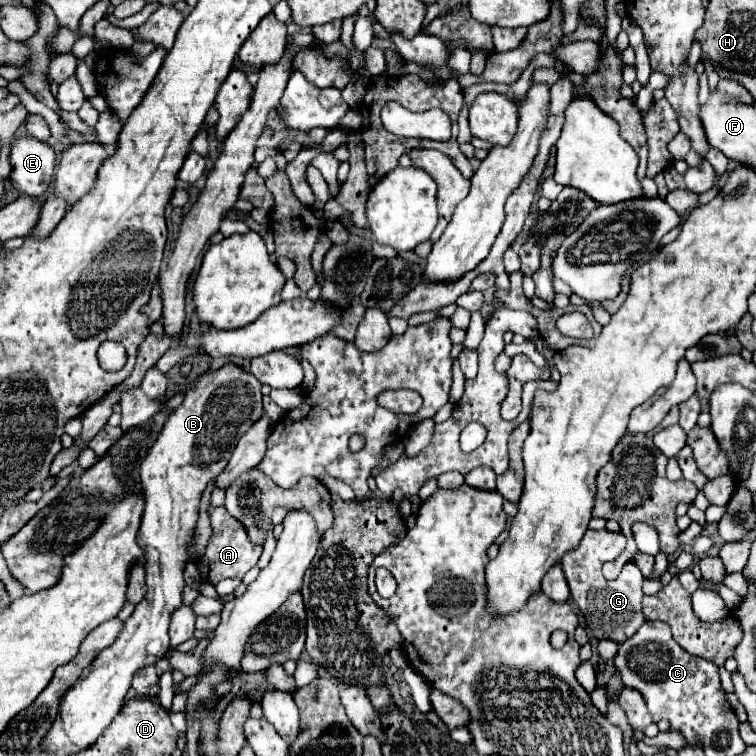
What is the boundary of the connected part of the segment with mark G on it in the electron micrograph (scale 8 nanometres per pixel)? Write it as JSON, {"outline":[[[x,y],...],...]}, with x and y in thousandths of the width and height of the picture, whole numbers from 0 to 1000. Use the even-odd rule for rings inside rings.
{"outline":[[[778,700],[775,708],[770,710],[770,718],[759,726],[759,729],[751,729],[746,737],[743,737],[743,753],[746,753],[746,761],[749,761],[749,769],[754,774],[754,784],[757,784],[757,792],[762,795],[762,800],[767,803],[767,808],[772,811],[772,819],[775,819],[775,827],[778,832],[788,840],[788,845],[810,845],[815,851],[825,851],[831,843],[836,843],[847,827],[854,821],[849,816],[849,758],[847,753],[839,747],[839,745],[828,745],[828,750],[823,753],[823,758],[812,766],[812,769],[802,769],[799,761],[796,761],[796,747],[802,742],[810,742],[815,739],[828,724],[828,710],[823,705],[810,705],[804,700],[796,700],[796,702],[783,702]]]}

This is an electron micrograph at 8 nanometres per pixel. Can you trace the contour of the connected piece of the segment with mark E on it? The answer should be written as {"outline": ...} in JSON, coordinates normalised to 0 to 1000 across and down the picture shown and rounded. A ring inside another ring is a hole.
{"outline":[[[45,181],[21,184],[13,200],[13,216],[13,239],[29,258],[56,261],[63,253],[74,218],[74,202],[63,189]]]}

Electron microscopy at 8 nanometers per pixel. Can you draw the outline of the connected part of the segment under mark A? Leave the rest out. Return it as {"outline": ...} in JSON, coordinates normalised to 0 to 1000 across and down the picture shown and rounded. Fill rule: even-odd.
{"outline":[[[278,668],[275,681],[280,689],[280,710],[278,710],[267,737],[262,739],[265,766],[278,774],[286,774],[288,769],[302,766],[302,763],[320,766],[325,761],[325,755],[331,755],[341,745],[344,731],[347,731],[347,721],[331,718],[331,710],[325,708],[325,700],[320,697],[320,692],[315,692],[315,687],[310,687],[296,671]]]}

